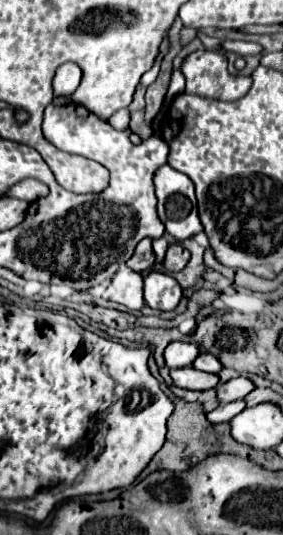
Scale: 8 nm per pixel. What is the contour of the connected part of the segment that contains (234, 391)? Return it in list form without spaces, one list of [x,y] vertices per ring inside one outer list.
[[[237,376],[237,378],[231,378],[223,384],[219,384],[215,390],[217,390],[217,400],[221,404],[227,404],[227,402],[233,402],[233,400],[241,400],[245,398],[251,390],[253,390],[253,382],[245,376]]]

